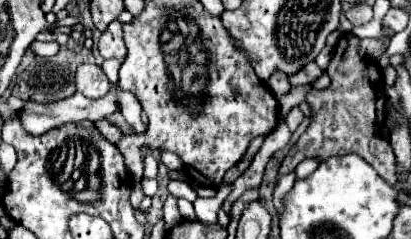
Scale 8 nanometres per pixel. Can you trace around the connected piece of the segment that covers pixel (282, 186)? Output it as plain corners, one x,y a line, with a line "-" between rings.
293,173
285,175
285,177
277,183
277,187
275,187
275,191
273,191
273,207
277,209
277,213
281,213
281,209
283,209
283,197
291,191
291,185
295,185
295,175
293,175

